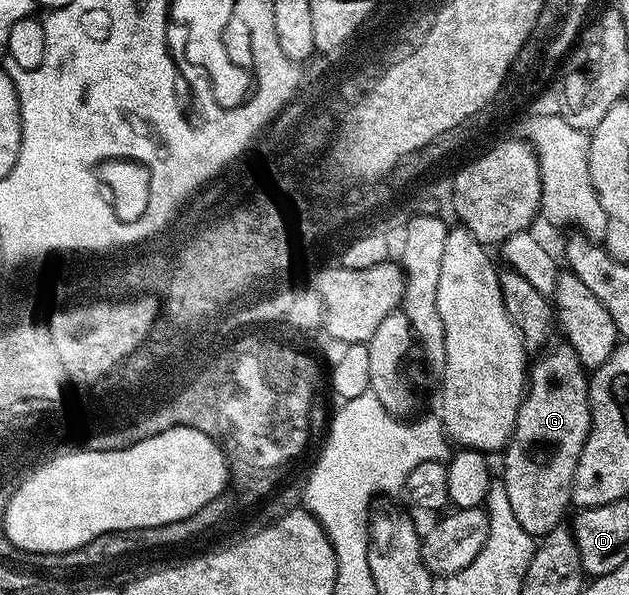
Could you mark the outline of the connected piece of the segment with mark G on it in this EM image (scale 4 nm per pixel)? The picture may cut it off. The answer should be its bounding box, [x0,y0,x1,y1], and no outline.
[501,344,591,536]

